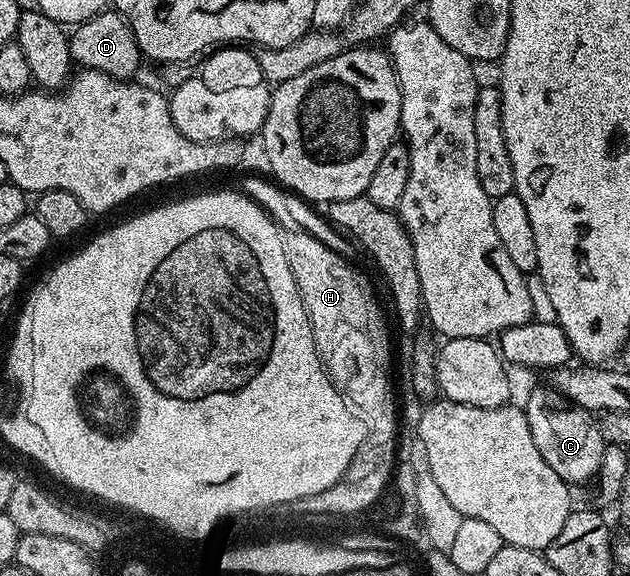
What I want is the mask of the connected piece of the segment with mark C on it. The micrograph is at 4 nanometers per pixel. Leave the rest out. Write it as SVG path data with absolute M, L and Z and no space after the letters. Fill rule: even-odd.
M552 386L535 389L523 401L523 407L527 426L531 426L531 438L535 438L535 447L543 454L543 462L547 462L547 466L570 486L584 480L592 481L601 469L606 446L598 421Z

